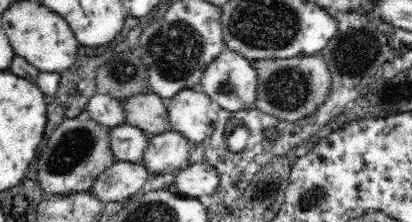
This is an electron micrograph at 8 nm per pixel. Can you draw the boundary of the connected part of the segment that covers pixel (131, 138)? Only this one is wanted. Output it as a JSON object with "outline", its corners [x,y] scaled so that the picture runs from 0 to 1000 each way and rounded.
{"outline":[[[311,559],[267,572],[262,586],[267,671],[291,725],[342,739],[362,622],[357,599]]]}

